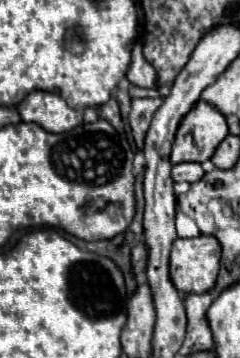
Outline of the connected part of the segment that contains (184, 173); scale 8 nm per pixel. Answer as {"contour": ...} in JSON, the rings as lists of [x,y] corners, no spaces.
{"contour":[[[194,162],[176,164],[172,168],[172,180],[174,182],[182,182],[182,180],[186,180],[186,182],[198,182],[202,176],[204,176],[202,166],[200,164],[194,164]]]}

